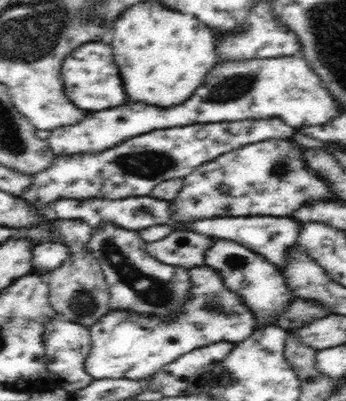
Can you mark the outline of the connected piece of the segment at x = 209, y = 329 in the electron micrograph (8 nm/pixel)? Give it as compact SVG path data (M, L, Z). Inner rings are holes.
M210 266L189 268L191 290L183 308L171 316L149 316L110 309L90 329L91 350L85 372L92 380L125 378L141 380L159 372L179 356L216 342L238 343L253 334L257 319L236 292L229 290L221 275Z

